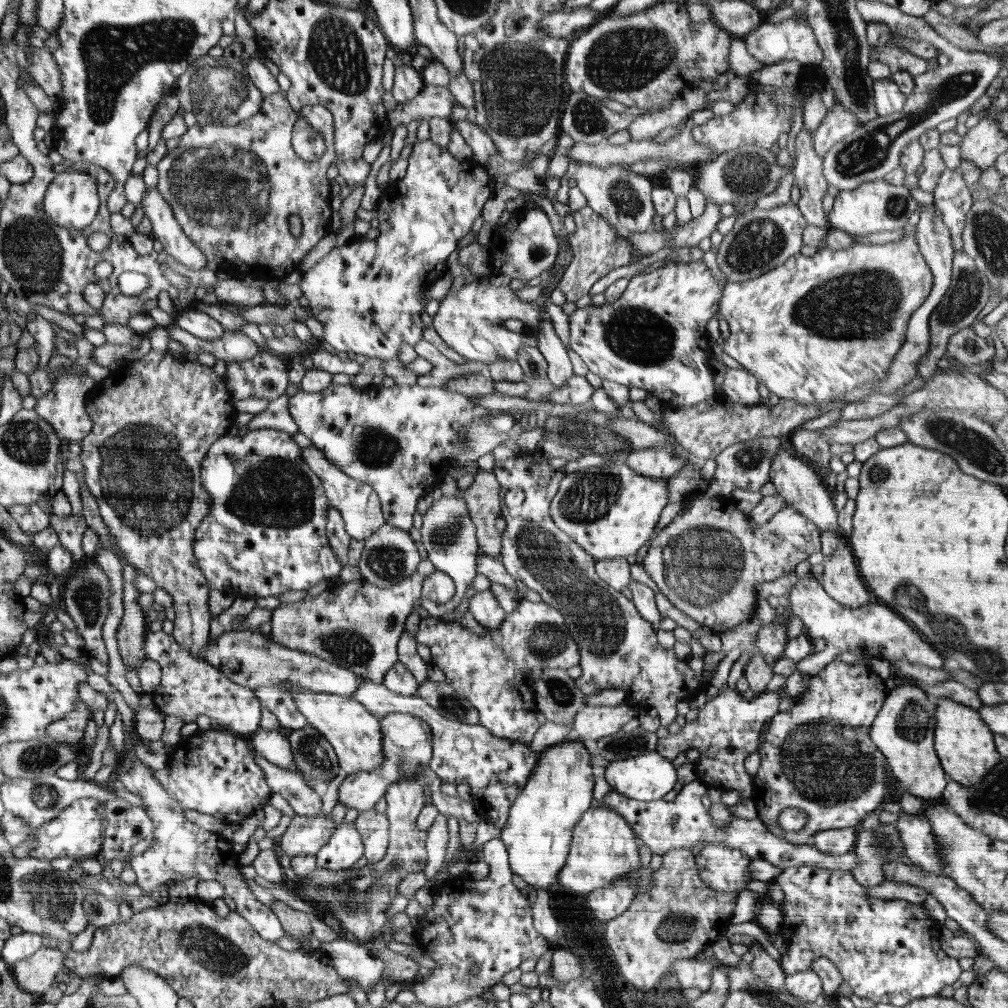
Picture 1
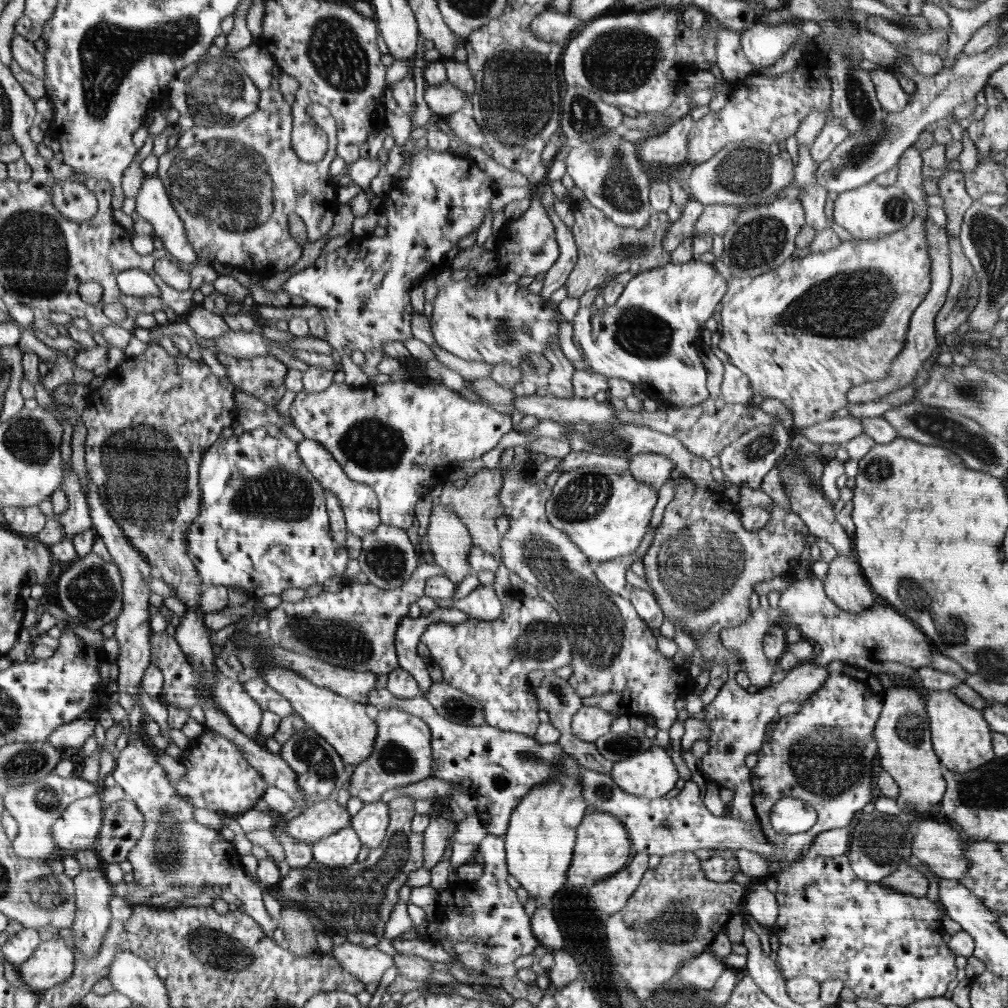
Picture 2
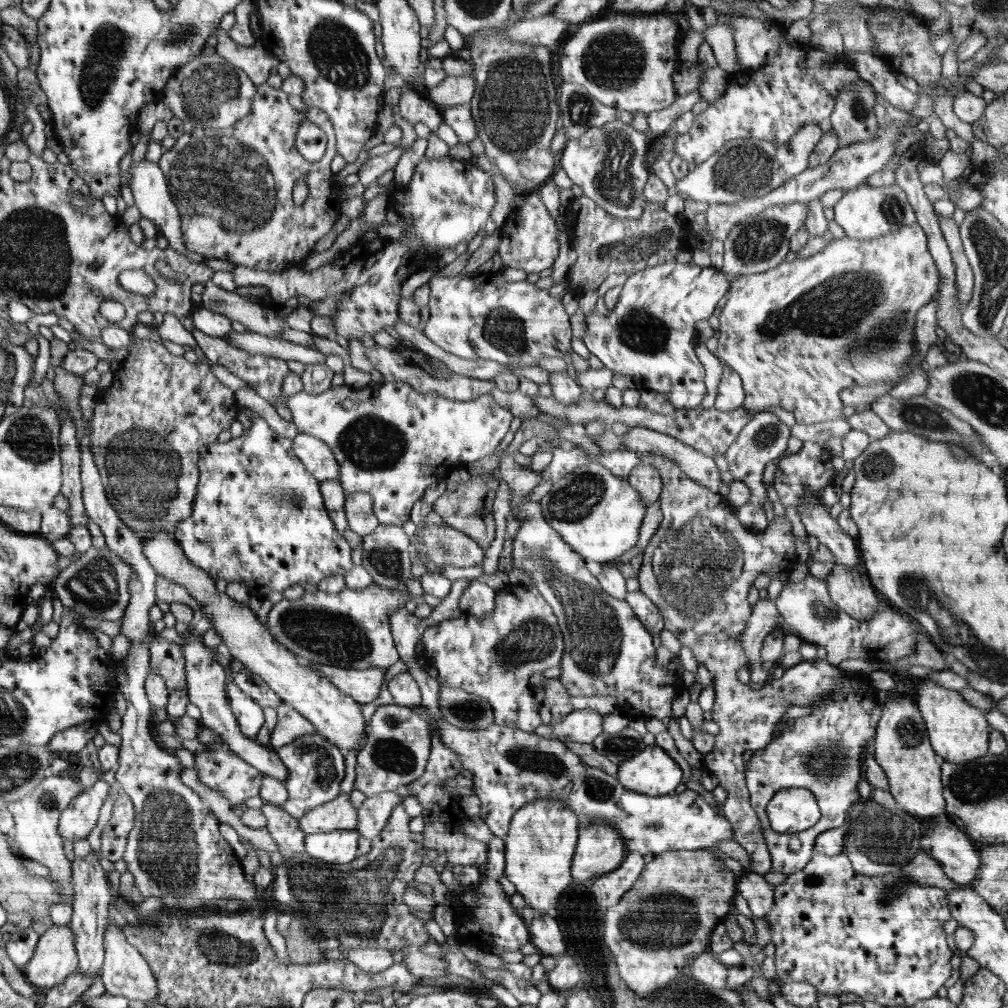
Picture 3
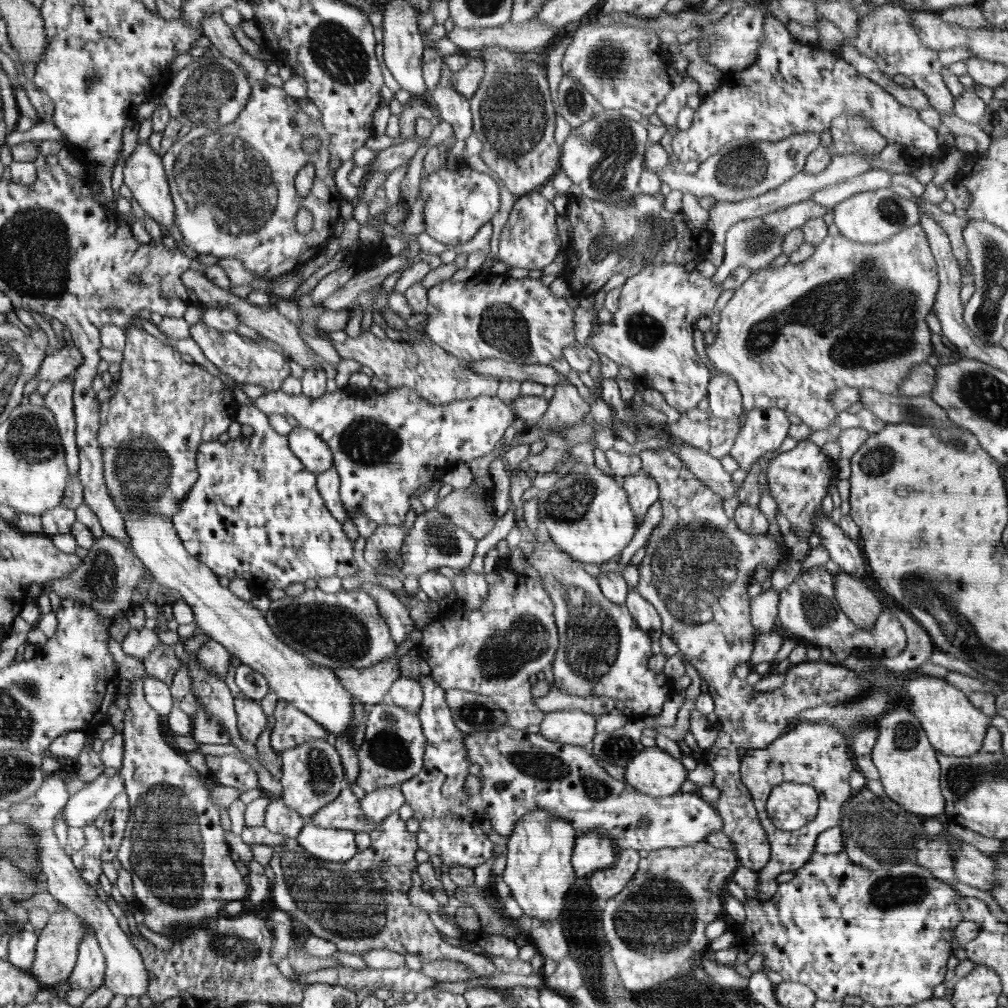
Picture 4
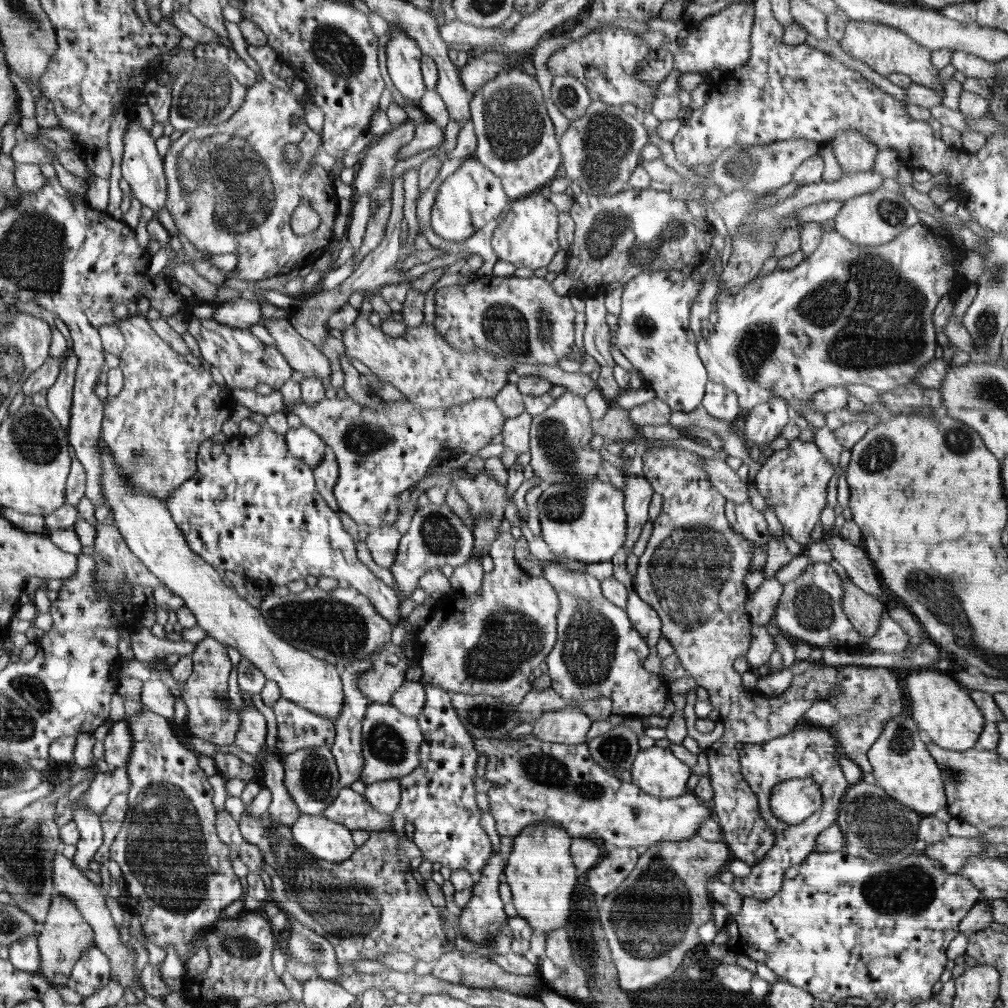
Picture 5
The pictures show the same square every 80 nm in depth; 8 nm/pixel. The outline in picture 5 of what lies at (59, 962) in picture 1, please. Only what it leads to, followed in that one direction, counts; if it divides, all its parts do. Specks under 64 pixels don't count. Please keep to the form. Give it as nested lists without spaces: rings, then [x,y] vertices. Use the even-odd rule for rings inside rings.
[[[53,896],[45,920],[44,924],[40,925],[40,937],[37,939],[42,961],[41,969],[37,974],[54,986],[65,986],[71,977],[74,965],[83,957],[80,952],[85,952],[93,944],[96,945],[95,932],[90,922],[83,917],[82,910],[70,898]],[[58,954],[60,954],[60,964],[58,964]]]

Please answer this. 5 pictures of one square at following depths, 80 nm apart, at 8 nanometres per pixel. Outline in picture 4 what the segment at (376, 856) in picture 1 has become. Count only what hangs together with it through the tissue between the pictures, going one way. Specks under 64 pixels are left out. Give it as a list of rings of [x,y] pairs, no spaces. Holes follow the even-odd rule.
[[[399,785],[387,786],[367,792],[361,800],[363,813],[376,825],[397,812],[405,803]]]

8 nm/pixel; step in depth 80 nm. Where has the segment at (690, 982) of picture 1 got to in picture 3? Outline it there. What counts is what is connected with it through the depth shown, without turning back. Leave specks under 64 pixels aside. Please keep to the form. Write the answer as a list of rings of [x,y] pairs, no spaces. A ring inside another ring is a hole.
[[[709,950],[697,955],[692,960],[690,967],[693,980],[706,983],[706,986],[723,988],[727,984],[730,967],[720,963],[717,956]]]

